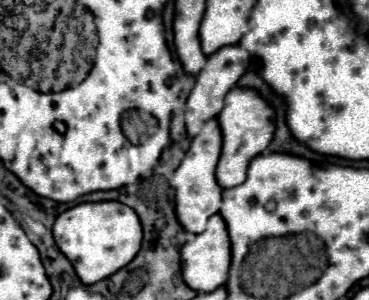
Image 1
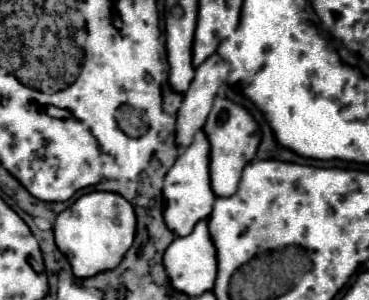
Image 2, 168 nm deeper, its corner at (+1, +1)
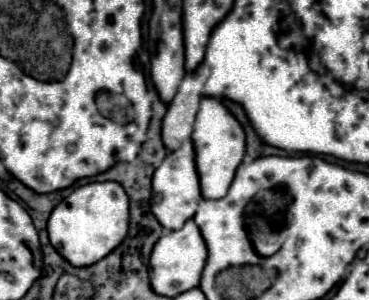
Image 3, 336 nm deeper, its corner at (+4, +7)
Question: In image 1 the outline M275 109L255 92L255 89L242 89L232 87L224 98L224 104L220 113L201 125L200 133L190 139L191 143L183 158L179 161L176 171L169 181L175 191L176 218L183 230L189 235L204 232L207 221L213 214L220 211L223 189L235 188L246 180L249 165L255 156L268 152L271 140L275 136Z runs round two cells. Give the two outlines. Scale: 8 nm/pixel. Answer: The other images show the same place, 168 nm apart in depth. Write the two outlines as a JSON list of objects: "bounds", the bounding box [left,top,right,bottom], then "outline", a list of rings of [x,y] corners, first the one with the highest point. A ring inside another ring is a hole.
[{"bounds":[215,87,275,189],"outline":[[[232,87],[224,98],[220,113],[215,116],[222,134],[222,148],[215,176],[222,189],[235,188],[246,180],[249,165],[255,156],[268,152],[275,136],[275,109],[255,89]]]},{"bounds":[169,118,223,235],"outline":[[[215,118],[201,125],[200,133],[190,139],[191,143],[183,158],[179,161],[176,171],[169,181],[175,191],[176,218],[183,230],[189,235],[204,232],[207,221],[213,214],[220,211],[223,189],[217,183],[215,171],[222,148],[222,134]]]}]

